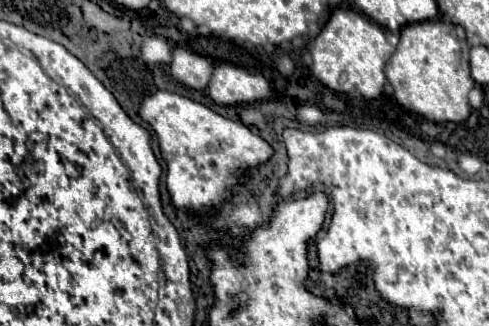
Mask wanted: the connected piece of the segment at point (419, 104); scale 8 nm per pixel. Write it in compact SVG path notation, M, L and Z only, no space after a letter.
M425 21L425 23L411 23L401 31L401 41L391 55L385 75L387 81L393 85L393 98L405 109L423 115L429 121L445 123L445 121L465 121L471 113L469 107L469 91L473 89L473 79L469 75L469 43L465 39L465 31L457 25L445 25L443 21Z

